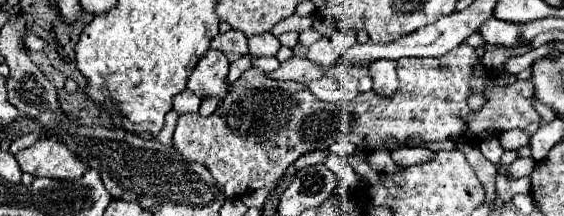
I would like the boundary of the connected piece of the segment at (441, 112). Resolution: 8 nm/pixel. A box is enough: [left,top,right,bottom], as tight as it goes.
[175,43,539,197]

